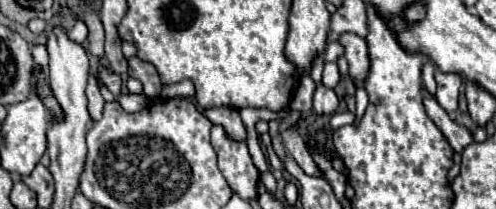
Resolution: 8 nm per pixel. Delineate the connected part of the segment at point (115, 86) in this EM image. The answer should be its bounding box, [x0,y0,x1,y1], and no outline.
[98,66,122,97]

